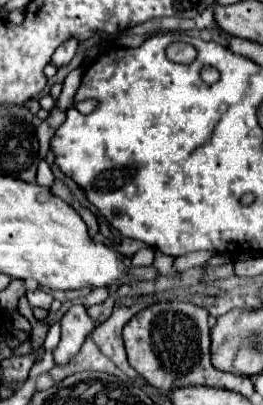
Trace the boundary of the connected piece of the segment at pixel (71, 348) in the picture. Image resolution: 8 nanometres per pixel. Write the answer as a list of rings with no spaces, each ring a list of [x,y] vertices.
[[[74,304],[60,320],[62,326],[62,338],[58,348],[54,350],[56,364],[68,362],[74,354],[78,354],[84,338],[94,330],[94,320],[86,314],[86,308],[82,304]]]

